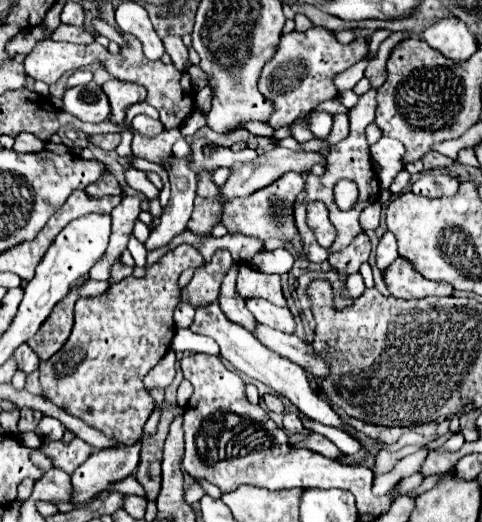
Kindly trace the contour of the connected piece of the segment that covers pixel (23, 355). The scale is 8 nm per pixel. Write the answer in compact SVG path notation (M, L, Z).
M22 344L16 350L16 360L18 360L18 368L24 370L26 374L32 374L34 370L38 370L38 364L40 364L40 358L32 352L32 348L28 344Z

